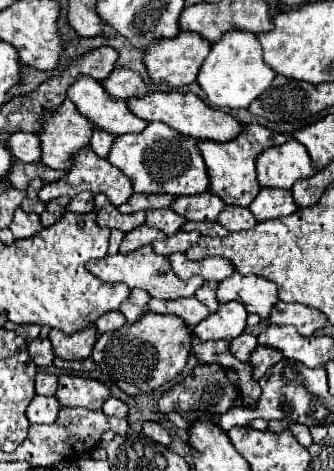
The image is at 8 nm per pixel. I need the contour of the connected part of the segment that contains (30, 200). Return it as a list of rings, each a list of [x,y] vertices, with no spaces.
[[[33,178],[33,182],[29,182],[29,186],[27,186],[27,196],[23,198],[23,202],[21,202],[21,208],[25,210],[25,212],[35,212],[35,214],[41,214],[43,210],[45,210],[45,204],[37,198],[37,192],[41,190],[41,186],[43,186],[43,180],[39,180],[39,178]]]

